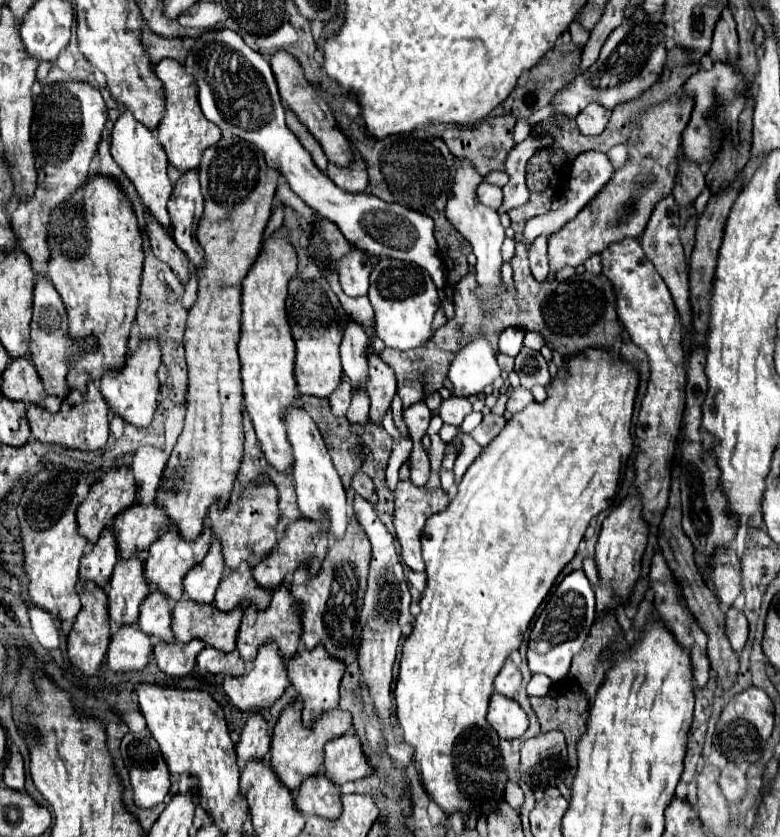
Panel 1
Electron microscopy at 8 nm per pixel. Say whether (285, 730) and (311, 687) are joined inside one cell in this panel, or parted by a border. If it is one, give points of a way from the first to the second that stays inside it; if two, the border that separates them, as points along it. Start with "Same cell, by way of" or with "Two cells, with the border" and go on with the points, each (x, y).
Two cells, with the border (298, 700), (302, 704), (302, 721), (308, 727), (312, 727), (314, 721), (317, 721), (321, 714), (338, 707)

